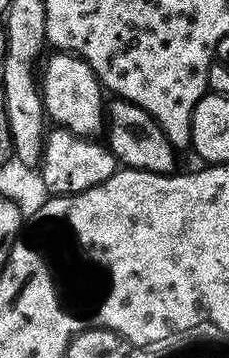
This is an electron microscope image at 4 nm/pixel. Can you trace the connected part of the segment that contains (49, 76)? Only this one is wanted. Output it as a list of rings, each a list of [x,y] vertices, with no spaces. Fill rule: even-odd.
[[[59,51],[51,55],[52,58],[49,56],[43,62],[42,72],[38,77],[40,96],[44,99],[45,114],[50,118],[53,126],[69,129],[79,137],[99,138],[106,129],[106,93],[100,80],[96,78],[92,68],[81,57]]]

